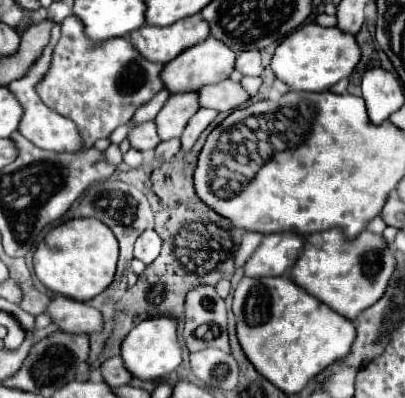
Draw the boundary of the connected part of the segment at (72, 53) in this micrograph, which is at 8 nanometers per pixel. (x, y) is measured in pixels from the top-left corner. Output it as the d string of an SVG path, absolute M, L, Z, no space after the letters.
M67 17L61 23L61 39L53 51L51 69L37 85L37 93L49 109L77 123L85 149L89 149L97 139L109 137L117 125L129 123L137 107L163 89L161 71L163 63L145 59L127 37L93 43L85 35L83 21Z

